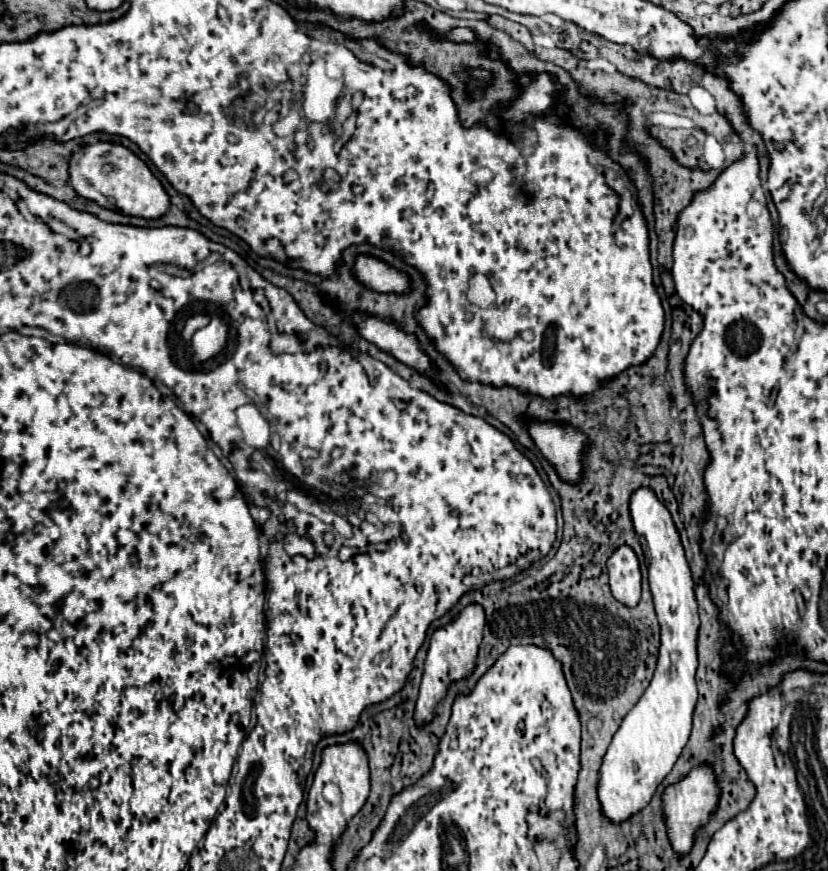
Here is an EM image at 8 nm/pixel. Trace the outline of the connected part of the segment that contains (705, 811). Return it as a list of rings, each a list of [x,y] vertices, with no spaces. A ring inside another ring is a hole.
[[[708,766],[694,768],[684,780],[668,786],[664,790],[662,800],[664,800],[664,814],[666,814],[670,842],[678,854],[686,854],[692,848],[696,830],[706,824],[708,816],[716,810],[716,804],[718,804],[718,786],[714,784],[712,770]]]

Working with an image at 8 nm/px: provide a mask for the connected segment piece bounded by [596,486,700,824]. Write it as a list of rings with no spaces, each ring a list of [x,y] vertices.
[[[644,486],[630,494],[630,518],[646,556],[648,582],[654,596],[656,616],[662,628],[662,646],[650,686],[646,688],[638,704],[626,714],[600,766],[596,788],[598,802],[602,816],[612,824],[632,818],[634,814],[638,814],[638,810],[644,810],[650,804],[656,788],[672,770],[674,762],[688,742],[692,712],[698,698],[694,672],[698,666],[696,636],[700,620],[694,596],[694,580],[682,550],[678,530],[666,506],[650,488]]]

